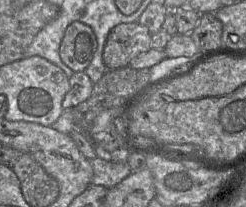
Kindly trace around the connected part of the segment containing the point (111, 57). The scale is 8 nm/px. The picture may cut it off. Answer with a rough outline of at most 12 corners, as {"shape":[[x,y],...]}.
{"shape":[[120,23],[103,49],[107,69],[129,66],[151,49],[152,33]]}

